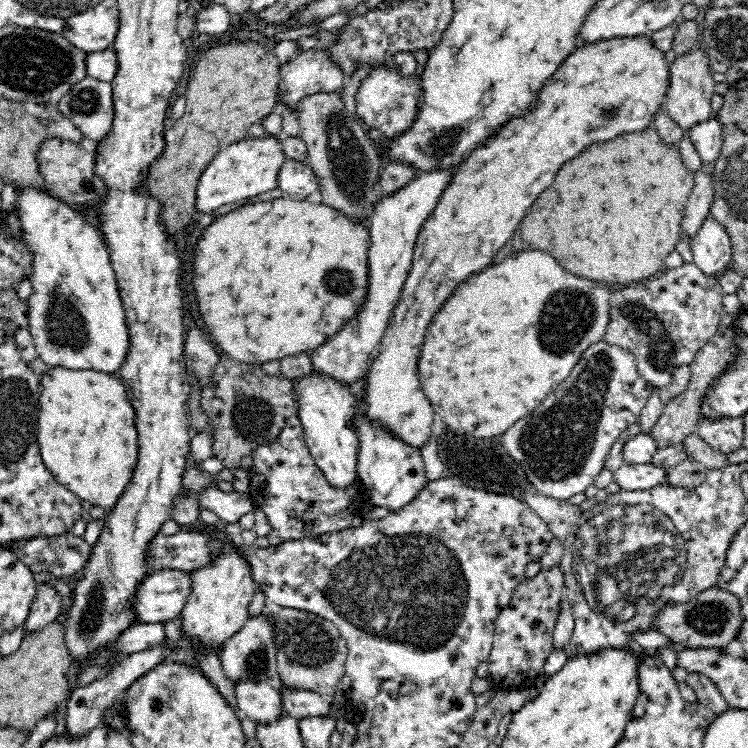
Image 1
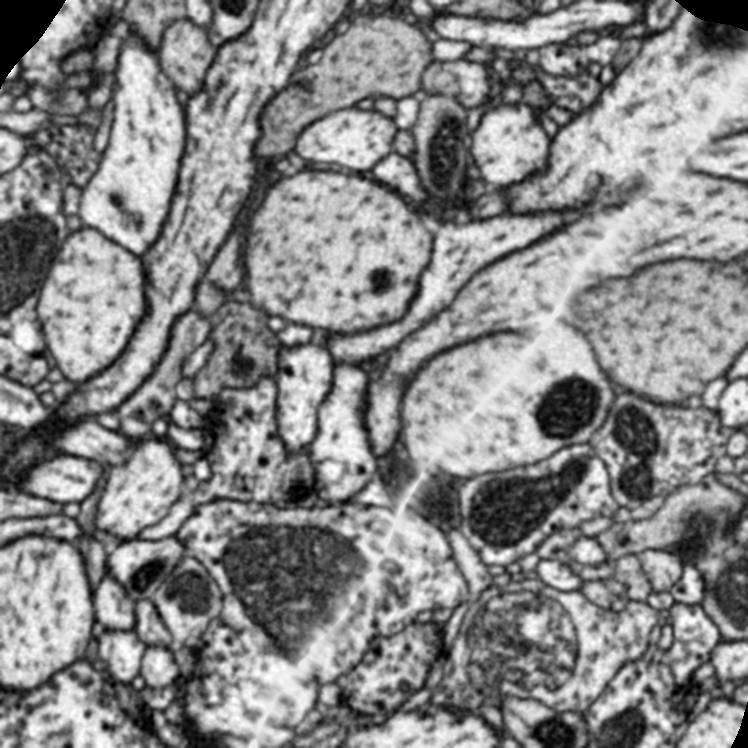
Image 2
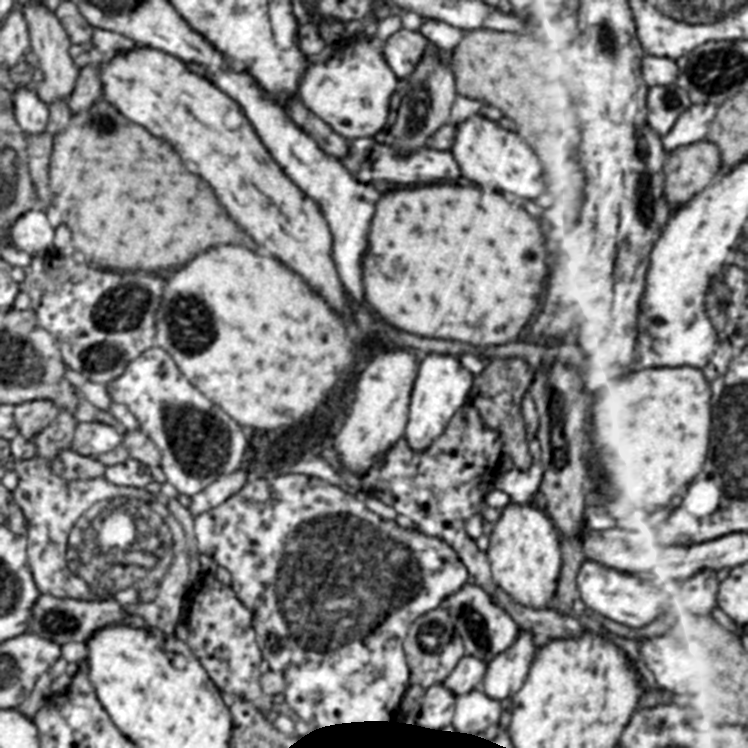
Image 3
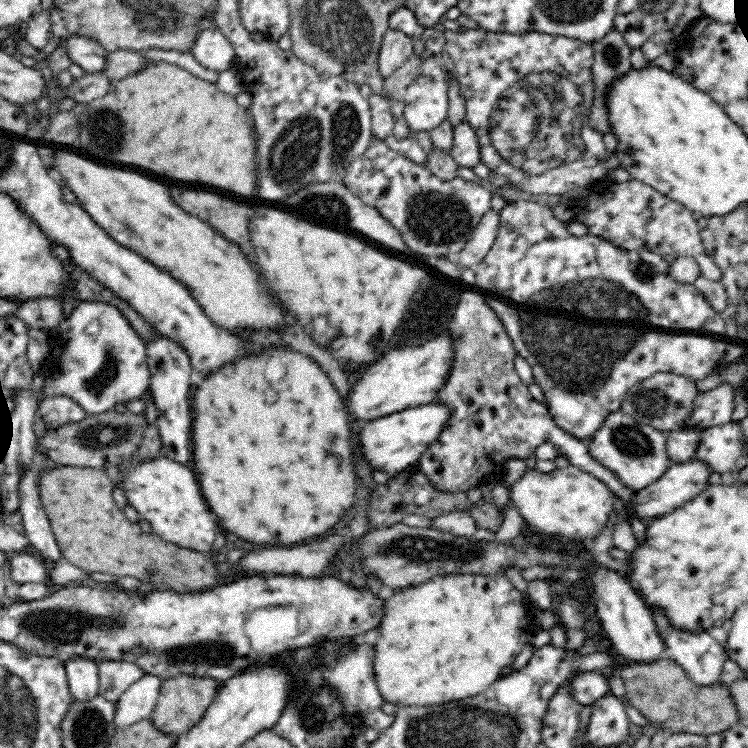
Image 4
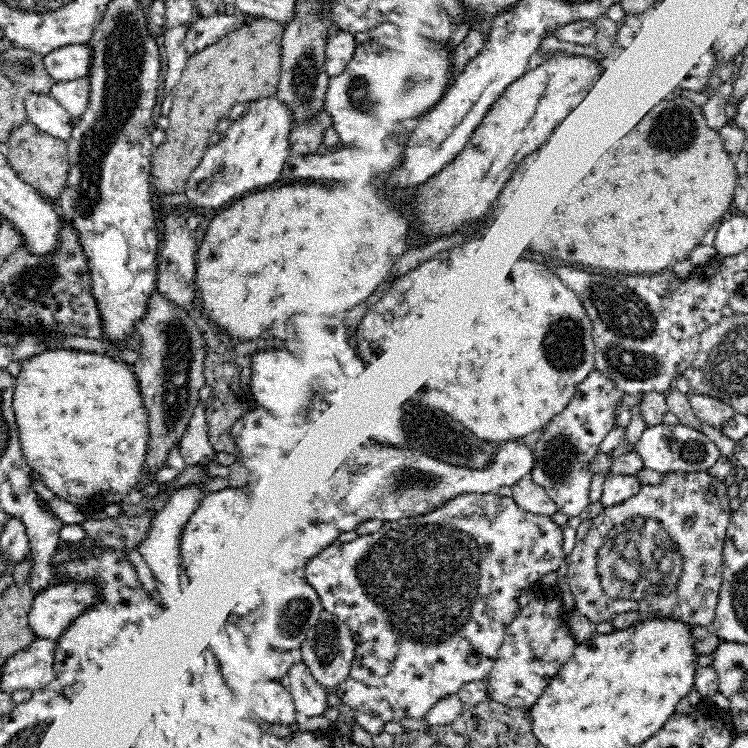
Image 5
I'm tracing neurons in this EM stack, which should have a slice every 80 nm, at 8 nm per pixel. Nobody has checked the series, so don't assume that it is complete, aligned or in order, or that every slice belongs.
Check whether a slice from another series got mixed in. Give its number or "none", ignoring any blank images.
none

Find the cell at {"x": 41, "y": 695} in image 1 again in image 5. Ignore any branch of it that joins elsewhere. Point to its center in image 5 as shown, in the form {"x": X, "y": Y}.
{"x": 0, "y": 630}

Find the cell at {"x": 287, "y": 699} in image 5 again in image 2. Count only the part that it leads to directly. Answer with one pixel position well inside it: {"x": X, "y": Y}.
{"x": 121, "y": 653}

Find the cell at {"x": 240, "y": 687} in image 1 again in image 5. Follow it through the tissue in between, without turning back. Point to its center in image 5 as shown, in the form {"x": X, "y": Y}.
{"x": 161, "y": 550}

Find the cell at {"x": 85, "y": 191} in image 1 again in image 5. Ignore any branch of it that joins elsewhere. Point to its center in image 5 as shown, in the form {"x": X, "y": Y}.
{"x": 42, "y": 162}

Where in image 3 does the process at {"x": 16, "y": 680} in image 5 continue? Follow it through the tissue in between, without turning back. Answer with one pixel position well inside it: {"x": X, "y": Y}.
{"x": 676, "y": 673}

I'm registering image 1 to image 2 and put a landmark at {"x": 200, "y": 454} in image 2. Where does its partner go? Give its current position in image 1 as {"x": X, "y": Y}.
{"x": 256, "y": 516}

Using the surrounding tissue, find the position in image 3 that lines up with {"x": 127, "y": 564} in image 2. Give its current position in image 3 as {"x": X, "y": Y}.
{"x": 505, "y": 640}

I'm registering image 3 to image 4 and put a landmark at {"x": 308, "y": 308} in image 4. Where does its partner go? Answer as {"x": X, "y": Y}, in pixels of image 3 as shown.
{"x": 316, "y": 301}

